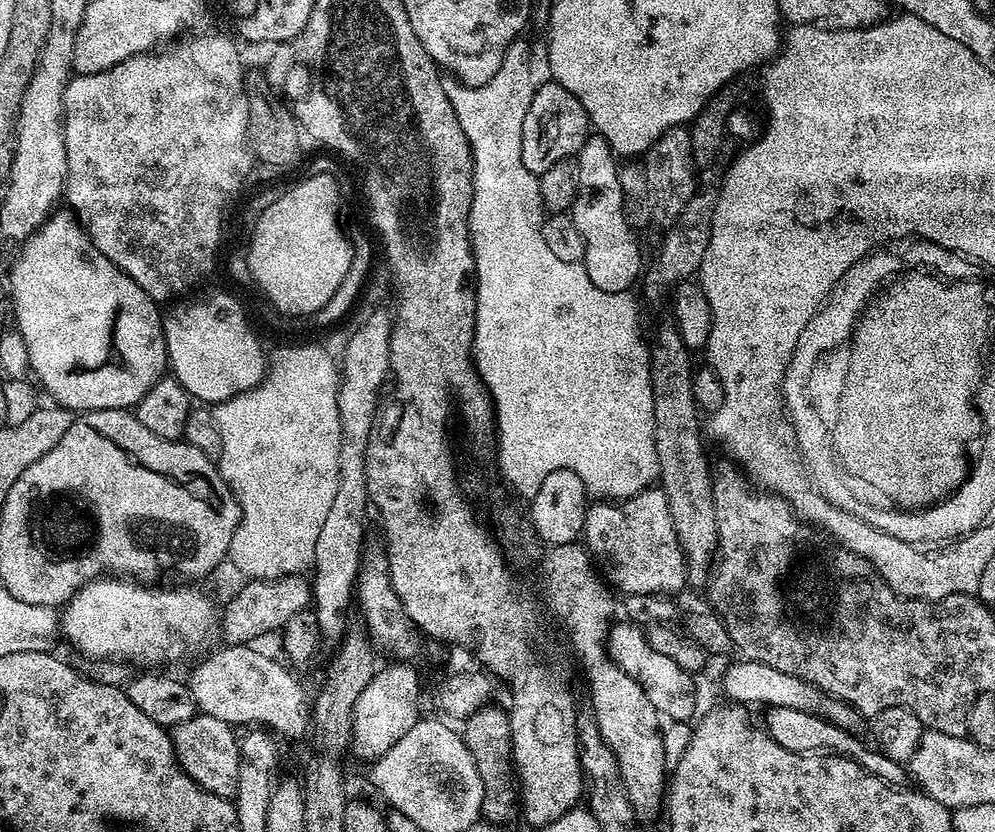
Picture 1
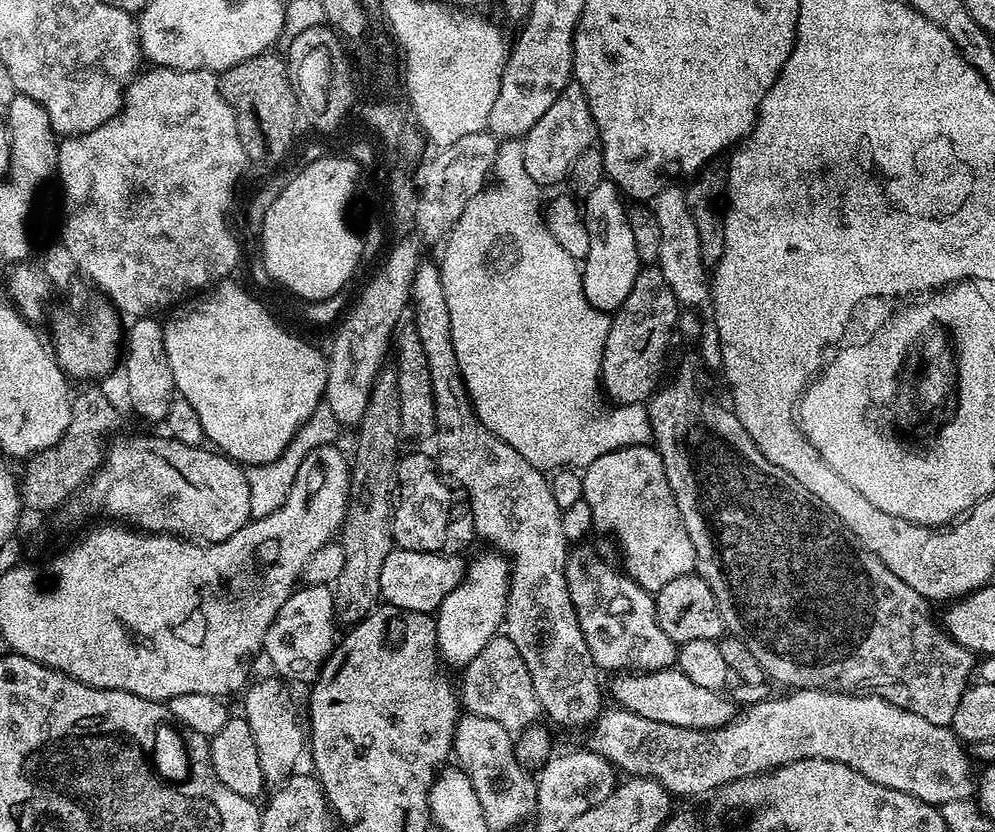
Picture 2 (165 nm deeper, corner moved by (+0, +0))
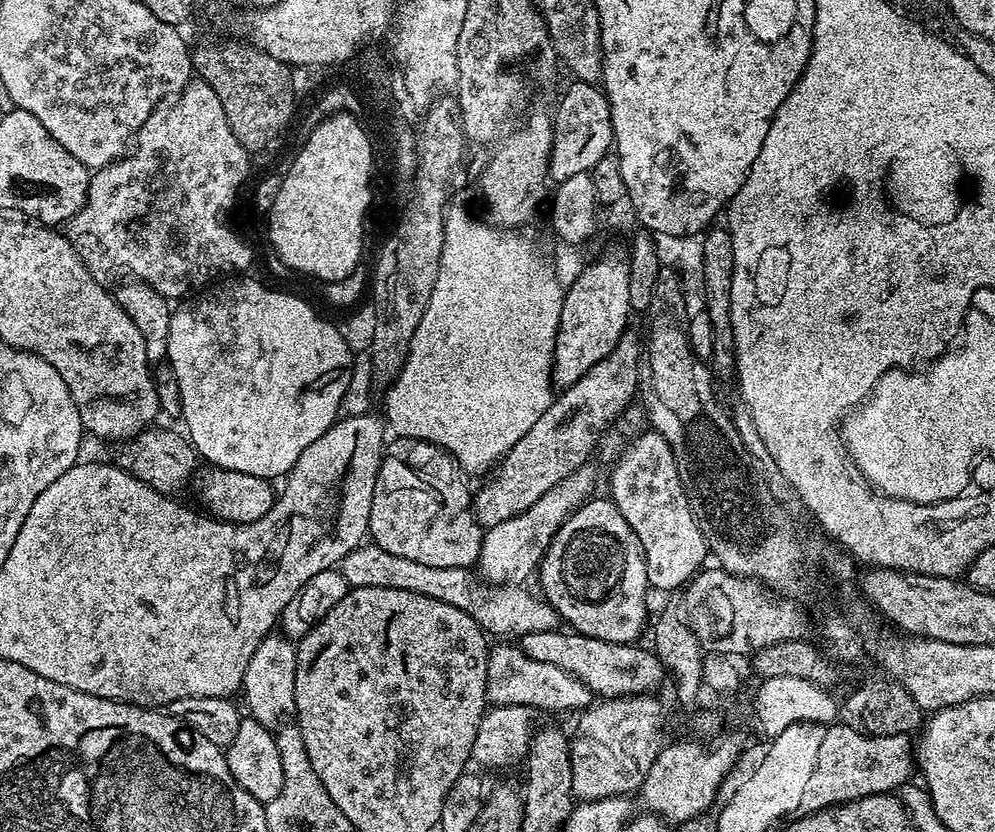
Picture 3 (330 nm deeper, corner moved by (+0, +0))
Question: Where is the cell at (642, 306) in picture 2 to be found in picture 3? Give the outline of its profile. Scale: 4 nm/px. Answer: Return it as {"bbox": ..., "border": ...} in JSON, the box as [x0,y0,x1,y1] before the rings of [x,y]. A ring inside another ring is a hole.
{"bbox":[474,330,642,530],"border":[[[632,330],[625,331],[624,337],[617,342],[614,350],[598,366],[592,366],[578,382],[563,389],[550,405],[514,442],[514,446],[499,461],[492,477],[474,492],[474,511],[481,529],[487,530],[522,514],[546,490],[554,490],[574,470],[578,470],[593,458],[596,443],[604,436],[604,431],[623,414],[628,403],[636,396],[636,387],[642,384],[642,344],[636,341]]]}

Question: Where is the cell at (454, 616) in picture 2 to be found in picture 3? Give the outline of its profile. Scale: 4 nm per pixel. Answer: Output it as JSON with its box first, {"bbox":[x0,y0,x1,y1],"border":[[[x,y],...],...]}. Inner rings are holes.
{"bbox":[478,463,596,585],"border":[[[591,463],[584,464],[574,474],[570,474],[554,490],[546,490],[534,506],[530,506],[522,514],[514,518],[506,518],[506,522],[498,522],[498,526],[484,532],[484,541],[478,561],[478,572],[490,584],[523,585],[528,575],[539,569],[550,542],[558,534],[565,520],[573,512],[577,512],[593,495],[596,488],[596,472]]]}

